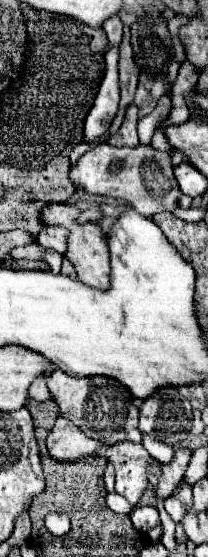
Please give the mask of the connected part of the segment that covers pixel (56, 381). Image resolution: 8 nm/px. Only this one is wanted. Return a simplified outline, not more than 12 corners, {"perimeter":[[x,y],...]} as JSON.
{"perimeter":[[46,378],[60,414],[102,446],[142,442],[120,382]]}

